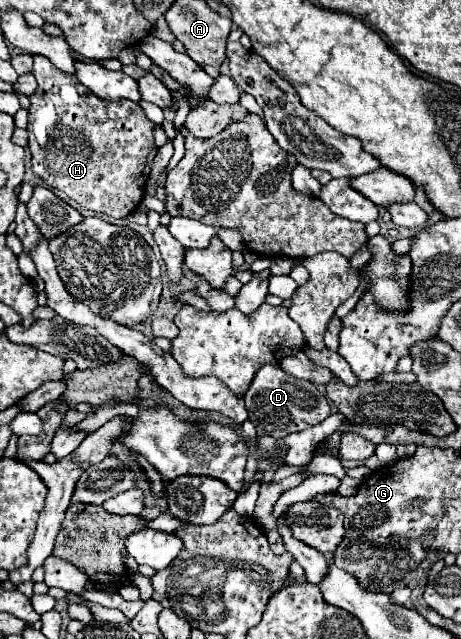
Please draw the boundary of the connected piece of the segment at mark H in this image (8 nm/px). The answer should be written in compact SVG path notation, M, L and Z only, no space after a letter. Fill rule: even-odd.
M34 56L32 74L38 80L36 94L30 96L30 110L28 110L28 148L32 154L32 170L40 176L48 188L56 188L64 192L68 198L78 202L80 206L112 216L112 218L126 218L136 210L136 206L144 198L144 184L150 176L152 160L158 152L154 144L154 128L140 104L130 100L108 102L100 100L76 76L68 76L50 64L44 56Z

